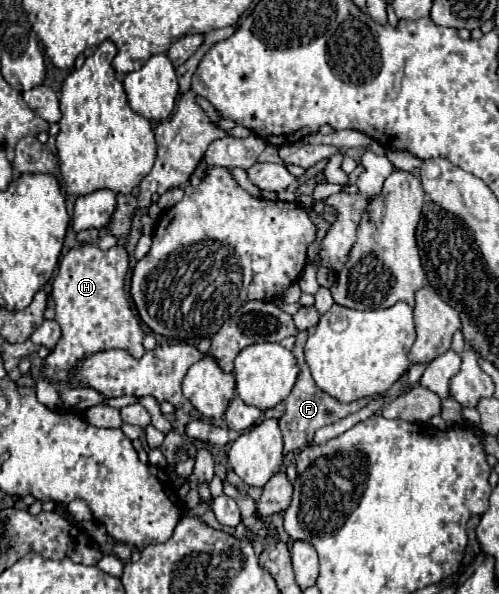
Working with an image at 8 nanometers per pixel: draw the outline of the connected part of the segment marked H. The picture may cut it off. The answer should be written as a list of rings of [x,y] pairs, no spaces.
[[[82,244],[72,248],[58,264],[58,274],[52,284],[52,300],[56,322],[62,328],[62,338],[50,356],[44,360],[44,376],[56,382],[68,382],[78,370],[78,362],[98,350],[124,348],[134,358],[144,354],[142,322],[134,314],[130,300],[124,292],[128,272],[128,250],[122,244],[100,252],[98,246]]]

